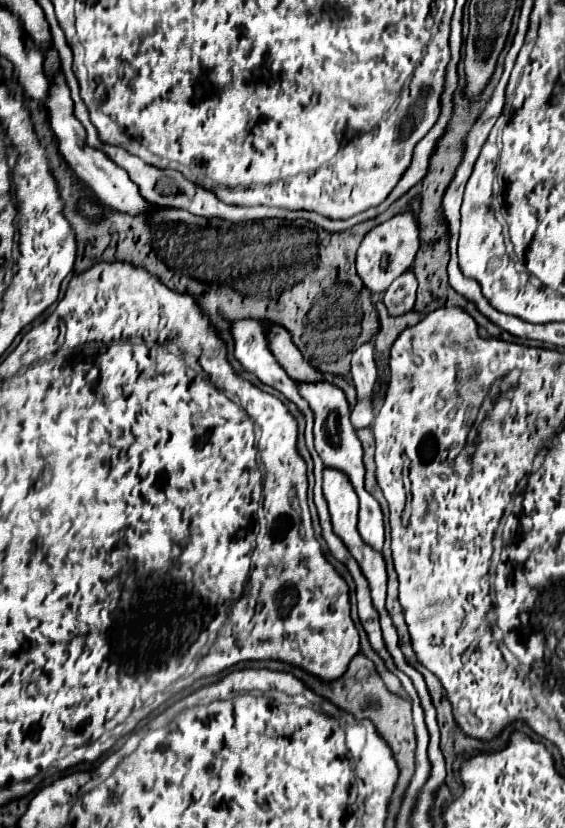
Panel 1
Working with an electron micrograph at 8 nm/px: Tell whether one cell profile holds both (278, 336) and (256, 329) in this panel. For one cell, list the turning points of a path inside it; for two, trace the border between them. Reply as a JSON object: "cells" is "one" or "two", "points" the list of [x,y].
{"cells":"two","points":[[269,324],[268,341],[272,355],[275,355],[277,362],[285,369],[285,372],[298,383]]}

